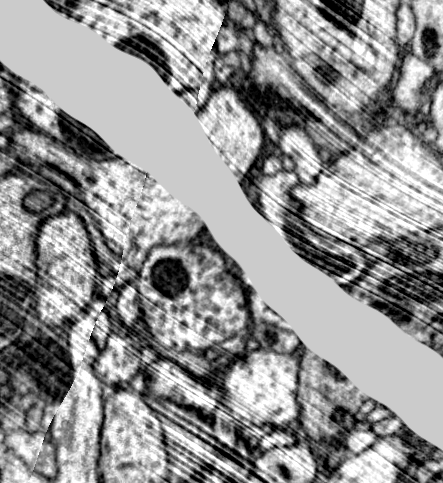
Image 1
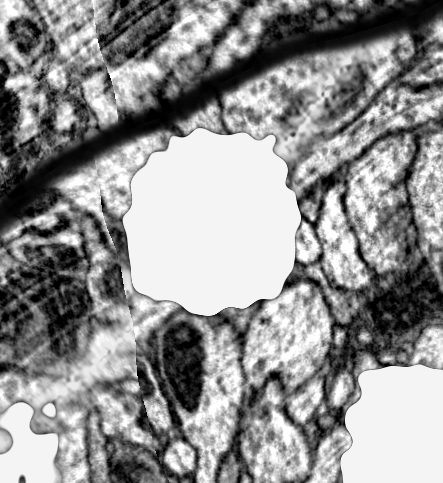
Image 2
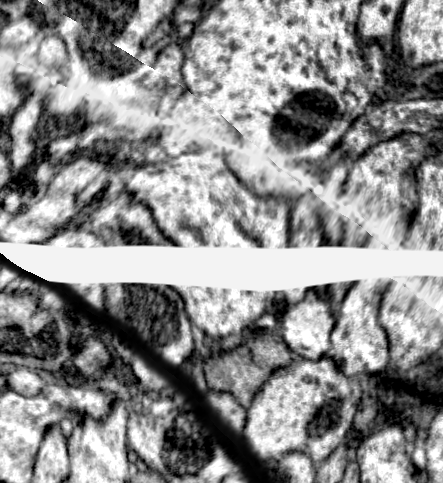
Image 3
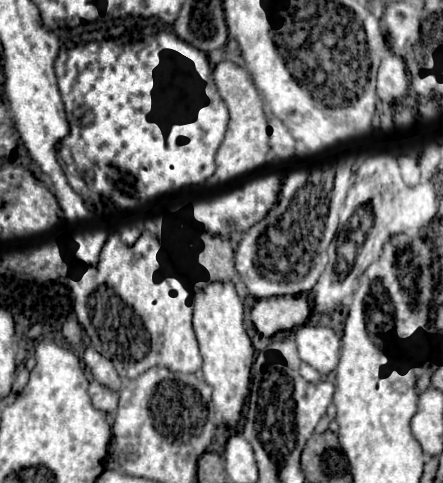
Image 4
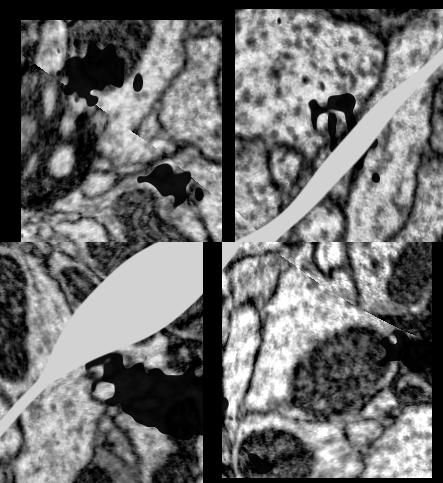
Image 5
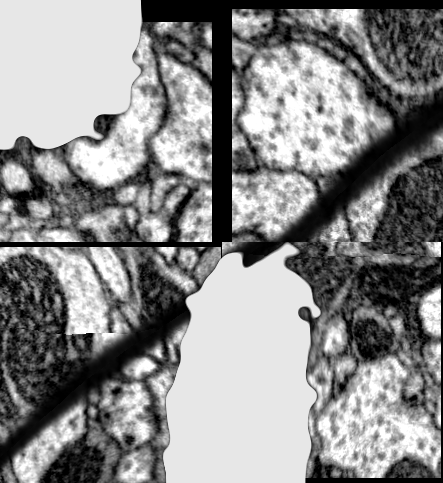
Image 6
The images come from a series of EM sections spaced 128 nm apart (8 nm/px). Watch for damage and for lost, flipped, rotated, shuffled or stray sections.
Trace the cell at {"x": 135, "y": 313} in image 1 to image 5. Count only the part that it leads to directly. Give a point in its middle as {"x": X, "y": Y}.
{"x": 286, "y": 166}

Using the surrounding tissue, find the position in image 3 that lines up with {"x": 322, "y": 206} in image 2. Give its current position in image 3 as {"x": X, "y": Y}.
{"x": 347, "y": 311}

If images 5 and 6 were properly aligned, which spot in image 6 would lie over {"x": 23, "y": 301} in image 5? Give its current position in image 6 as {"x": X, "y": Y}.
{"x": 87, "y": 348}

